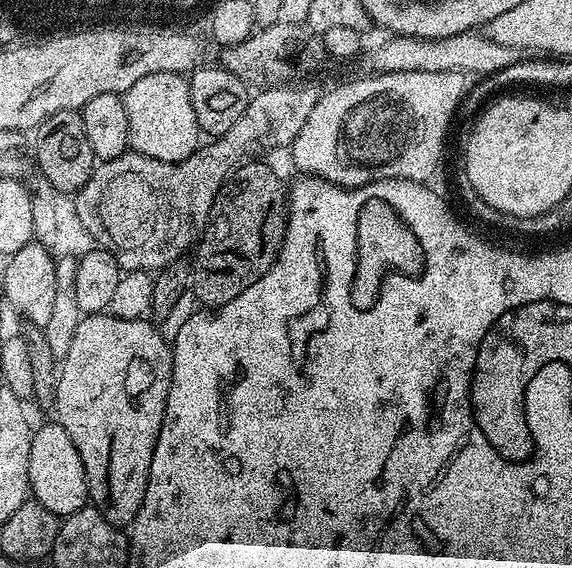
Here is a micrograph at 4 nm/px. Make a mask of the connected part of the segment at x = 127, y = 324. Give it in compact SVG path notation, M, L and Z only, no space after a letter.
M111 314L85 315L74 330L70 350L59 365L55 419L70 434L88 483L88 499L115 528L127 529L136 520L146 494L150 462L172 385L172 349L155 323L127 320Z

